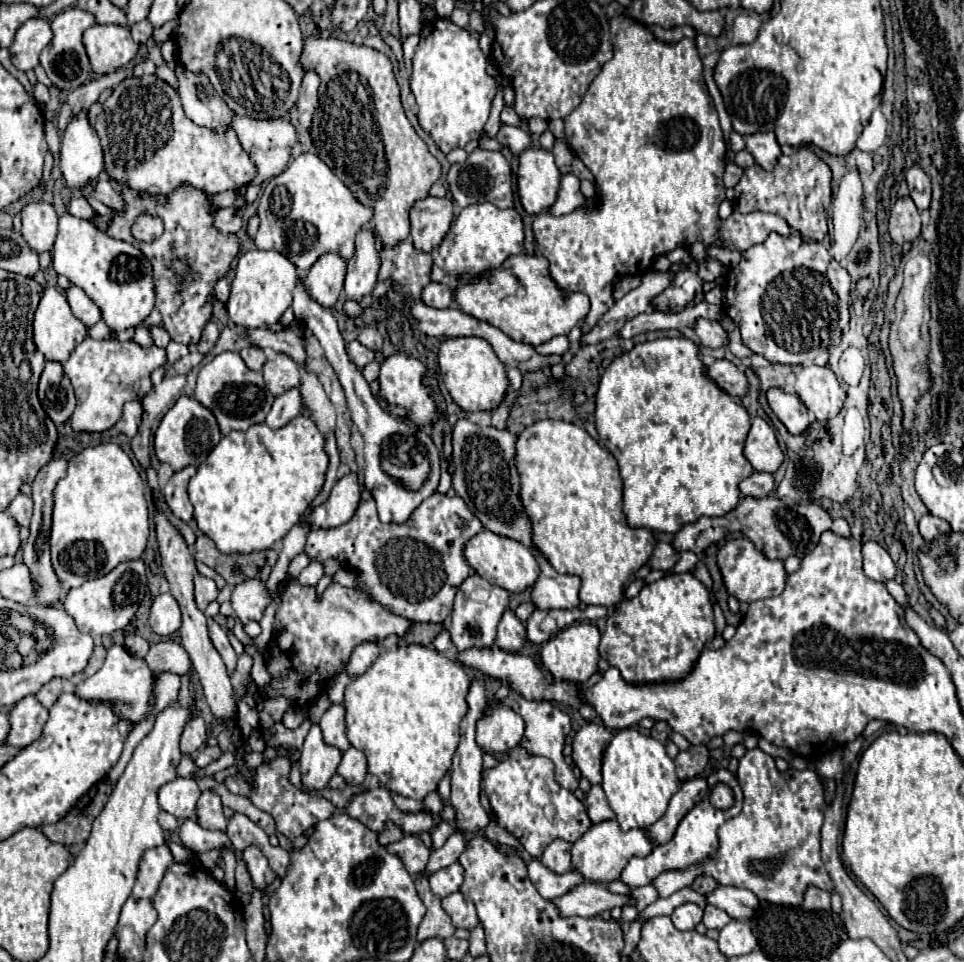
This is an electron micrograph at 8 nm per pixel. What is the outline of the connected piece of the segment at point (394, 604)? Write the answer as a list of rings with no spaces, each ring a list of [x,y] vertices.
[[[362,491],[362,501],[354,513],[354,517],[332,529],[312,529],[306,539],[304,553],[310,561],[318,561],[326,565],[330,559],[346,563],[346,567],[356,575],[356,589],[370,595],[376,603],[388,609],[394,615],[406,617],[408,621],[416,623],[442,623],[454,605],[454,595],[462,581],[472,573],[472,567],[464,559],[464,545],[480,533],[484,527],[480,519],[470,511],[470,507],[458,495],[448,497],[442,493],[434,493],[420,507],[412,513],[412,517],[404,523],[382,523],[376,513],[376,503],[370,491]]]

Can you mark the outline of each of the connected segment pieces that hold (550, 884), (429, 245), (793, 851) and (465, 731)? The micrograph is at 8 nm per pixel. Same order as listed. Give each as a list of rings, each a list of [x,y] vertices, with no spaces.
[[[538,859],[528,863],[528,877],[544,899],[554,899],[556,895],[564,895],[564,891],[576,887],[576,883],[584,883],[582,875],[576,871],[568,871],[564,875],[552,875],[552,871],[548,871]]]
[[[426,197],[410,209],[410,237],[418,251],[430,253],[442,243],[454,221],[454,203],[444,197]]]
[[[752,749],[746,751],[746,755],[738,763],[738,783],[744,791],[744,807],[742,813],[730,821],[726,821],[720,831],[720,847],[714,855],[714,859],[706,859],[704,863],[692,865],[682,871],[666,871],[654,881],[654,887],[658,889],[660,897],[668,897],[674,891],[682,887],[690,887],[692,879],[696,875],[704,873],[714,877],[720,885],[734,885],[734,887],[744,887],[750,889],[758,899],[768,899],[770,903],[788,903],[788,905],[800,905],[802,895],[808,885],[816,885],[824,891],[832,891],[834,885],[830,881],[830,875],[824,869],[824,863],[820,859],[820,827],[824,823],[824,811],[826,811],[826,801],[824,801],[824,787],[822,779],[814,769],[788,769],[780,773],[776,767],[766,773],[766,779],[756,779],[752,783]]]
[[[472,681],[470,685],[470,693],[468,693],[468,715],[466,719],[460,723],[460,745],[456,749],[456,755],[452,759],[452,769],[450,769],[450,783],[452,783],[452,795],[450,795],[450,805],[456,811],[456,819],[454,825],[458,831],[464,833],[474,833],[474,831],[482,831],[488,823],[490,817],[486,813],[486,809],[480,803],[480,773],[482,773],[482,749],[476,745],[476,719],[480,719],[480,711],[484,711],[486,707],[486,691],[482,687],[482,683]]]

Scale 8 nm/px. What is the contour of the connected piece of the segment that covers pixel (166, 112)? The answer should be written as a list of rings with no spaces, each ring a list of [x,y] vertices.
[[[156,75],[126,77],[116,85],[94,121],[94,131],[104,149],[106,173],[130,189],[170,195],[186,183],[216,195],[246,187],[258,173],[230,125],[216,135],[216,131],[192,123],[180,107],[176,89]]]

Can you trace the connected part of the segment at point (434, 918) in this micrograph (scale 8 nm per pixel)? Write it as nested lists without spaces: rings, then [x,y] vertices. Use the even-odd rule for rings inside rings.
[[[420,875],[416,879],[416,889],[418,889],[418,895],[420,895],[422,903],[426,905],[426,915],[424,915],[424,919],[418,927],[418,943],[422,943],[430,937],[438,937],[438,939],[452,937],[456,927],[452,925],[448,913],[442,909],[440,897],[430,891],[426,875]]]

